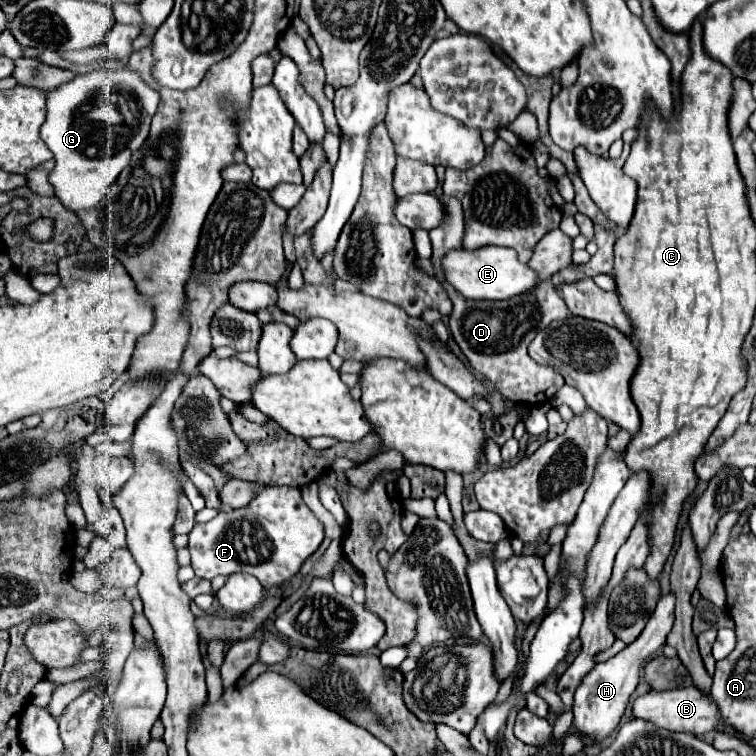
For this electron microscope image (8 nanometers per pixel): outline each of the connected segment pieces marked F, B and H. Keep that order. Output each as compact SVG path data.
M263 487L251 499L247 507L221 511L215 519L207 523L197 523L189 533L189 551L191 551L191 567L197 577L213 579L217 575L231 575L231 573L249 573L261 581L263 587L281 587L289 583L301 569L303 561L315 553L321 545L325 533L319 519L311 513L311 509L303 503L301 493L297 487Z
M693 685L671 689L671 691L653 691L651 689L631 703L631 713L637 719L647 719L655 727L669 729L669 731L689 731L697 737L707 737L713 731L713 727L717 723L717 715L719 715L717 703L713 699L709 699L705 693L701 693L699 689L695 689Z
M667 595L661 597L657 603L657 609L653 611L647 627L643 629L643 633L631 643L627 645L621 653L617 653L615 657L611 657L609 661L597 663L581 681L581 685L575 691L575 701L573 701L573 725L579 733L583 733L589 739L595 741L603 741L605 737L609 737L613 733L613 729L619 725L619 719L627 707L627 701L631 697L631 693L635 691L641 667L645 665L645 661L661 647L665 645L665 639L673 627L673 607L675 607L675 597Z

